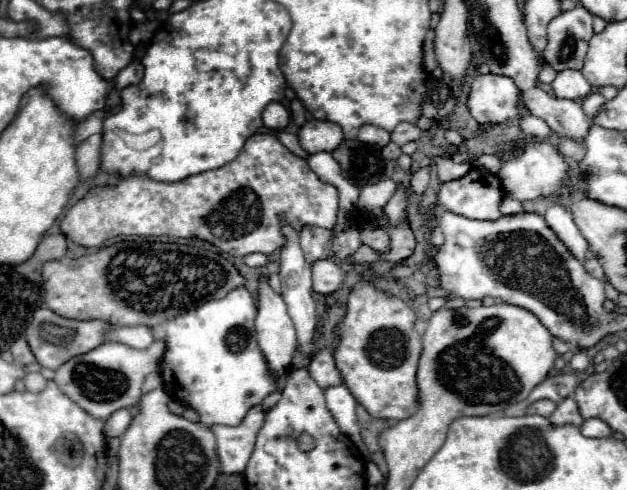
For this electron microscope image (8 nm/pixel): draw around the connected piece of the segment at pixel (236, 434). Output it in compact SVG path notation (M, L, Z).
M254 405L244 421L236 427L228 425L212 425L210 429L216 435L216 451L220 457L222 473L242 473L246 463L254 451L256 435L264 423L262 405Z

